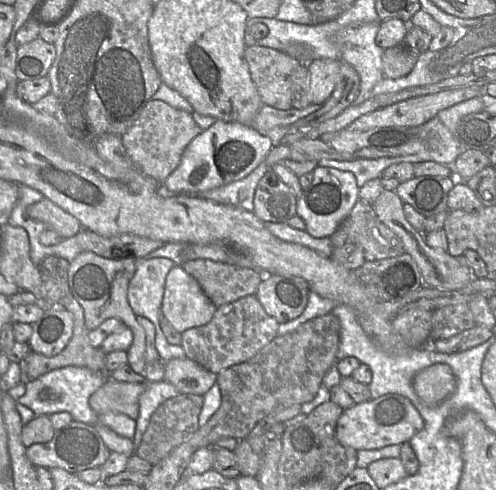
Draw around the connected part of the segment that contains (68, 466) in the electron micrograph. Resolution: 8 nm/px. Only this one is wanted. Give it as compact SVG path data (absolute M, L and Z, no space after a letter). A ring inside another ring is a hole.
M74 420L57 430L49 442L33 444L26 450L27 457L33 465L47 469L62 468L72 473L101 467L110 453L94 426Z

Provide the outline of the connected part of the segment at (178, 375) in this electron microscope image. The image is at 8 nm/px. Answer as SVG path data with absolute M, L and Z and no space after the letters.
M174 358L165 362L164 380L176 387L180 394L204 395L217 382L217 374L206 370L189 358Z

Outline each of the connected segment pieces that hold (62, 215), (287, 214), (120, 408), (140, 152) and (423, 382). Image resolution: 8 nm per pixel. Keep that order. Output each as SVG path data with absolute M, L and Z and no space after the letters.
M47 198L29 206L26 213L31 219L43 222L47 228L55 230L63 239L73 237L83 229L75 217Z
M268 170L257 184L254 213L265 223L281 223L296 215L297 197L272 171Z
M108 377L90 396L89 405L98 415L116 412L136 420L139 415L139 398L144 390L144 383L120 382Z
M151 99L121 139L132 162L147 177L163 184L179 165L187 146L201 132L192 113L176 109L164 101Z
M438 363L418 372L412 385L423 403L435 406L454 393L456 378L450 366Z

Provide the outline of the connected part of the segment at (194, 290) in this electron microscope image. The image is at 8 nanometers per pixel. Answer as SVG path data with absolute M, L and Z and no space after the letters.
M174 265L165 279L161 312L180 334L211 321L217 307L203 292L197 280Z

